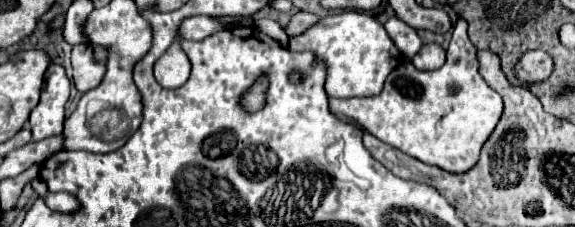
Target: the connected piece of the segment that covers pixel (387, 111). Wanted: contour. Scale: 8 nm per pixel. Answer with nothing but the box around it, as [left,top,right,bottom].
[330,24,502,172]

